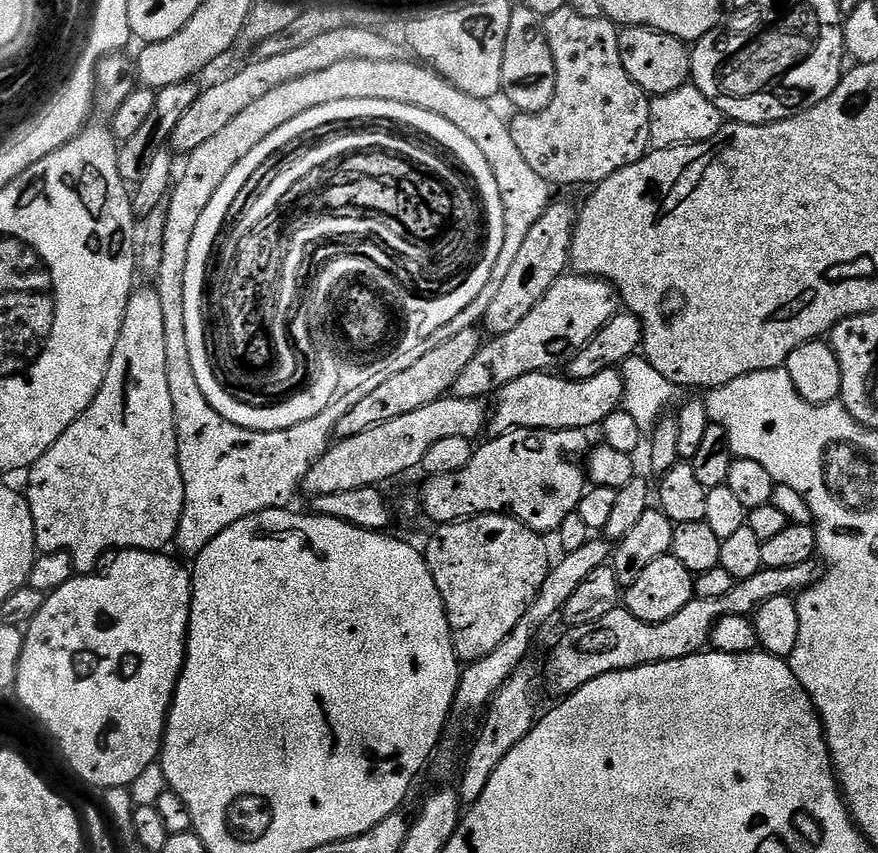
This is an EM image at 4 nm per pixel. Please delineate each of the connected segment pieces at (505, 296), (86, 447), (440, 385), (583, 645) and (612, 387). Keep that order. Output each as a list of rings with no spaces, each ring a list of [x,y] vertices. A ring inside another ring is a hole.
[[[553,202],[548,205],[542,218],[534,222],[529,236],[502,281],[498,298],[494,298],[490,310],[486,310],[484,315],[482,328],[489,337],[510,334],[510,330],[515,330],[522,323],[522,318],[526,318],[526,314],[530,314],[530,310],[542,302],[542,294],[546,294],[546,290],[550,290],[550,286],[554,286],[554,282],[558,282],[558,278],[569,271],[577,215],[575,207],[572,209],[568,204]]]
[[[137,287],[133,291],[130,302],[126,306],[126,314],[122,318],[122,330],[118,334],[118,342],[114,346],[114,354],[110,358],[110,366],[106,370],[106,378],[102,382],[100,392],[94,398],[94,402],[78,417],[73,424],[66,430],[66,434],[62,434],[62,438],[58,438],[58,442],[54,442],[54,446],[50,446],[50,450],[46,450],[46,454],[42,458],[38,458],[38,462],[27,469],[26,477],[28,476],[28,492],[26,491],[26,499],[30,506],[30,514],[34,522],[34,530],[36,531],[36,546],[40,552],[69,552],[72,556],[72,561],[76,567],[77,573],[92,574],[97,571],[96,563],[100,560],[100,555],[103,552],[111,553],[113,550],[123,550],[126,548],[140,548],[144,552],[158,552],[167,549],[167,544],[171,545],[176,539],[176,531],[180,525],[180,515],[184,509],[184,483],[182,482],[182,470],[178,462],[178,438],[176,437],[176,419],[174,418],[174,402],[170,398],[170,385],[166,382],[166,329],[162,326],[162,298],[159,291],[155,287],[140,288]]]
[[[479,327],[462,330],[462,334],[454,334],[450,342],[428,351],[414,366],[399,371],[388,382],[361,399],[358,406],[351,407],[337,422],[336,436],[341,440],[354,438],[354,434],[362,434],[374,426],[382,426],[382,422],[390,422],[390,418],[414,414],[414,410],[420,409],[421,406],[430,406],[430,402],[444,399],[451,393],[454,382],[458,382],[458,374],[462,374],[462,370],[474,359],[474,354],[478,354],[481,343],[482,332]]]
[[[807,560],[802,562],[802,566],[786,566],[786,570],[763,567],[758,574],[754,574],[754,578],[735,581],[730,594],[722,594],[722,598],[696,596],[686,602],[686,606],[682,606],[682,610],[678,610],[674,618],[666,618],[666,622],[642,622],[642,618],[634,618],[634,614],[621,606],[610,610],[610,614],[605,614],[603,618],[598,618],[598,622],[569,627],[568,633],[557,642],[556,649],[548,660],[552,684],[560,694],[571,694],[586,682],[602,678],[602,674],[670,662],[705,651],[709,647],[717,620],[724,616],[751,617],[764,602],[770,602],[770,598],[799,594],[805,588],[812,587],[813,566],[813,561]]]
[[[608,368],[589,380],[570,380],[560,374],[535,372],[522,378],[514,378],[505,388],[500,389],[495,397],[496,408],[491,413],[486,429],[489,437],[501,436],[516,428],[582,428],[603,425],[611,412],[621,407],[624,399],[624,383],[620,380],[616,368]]]

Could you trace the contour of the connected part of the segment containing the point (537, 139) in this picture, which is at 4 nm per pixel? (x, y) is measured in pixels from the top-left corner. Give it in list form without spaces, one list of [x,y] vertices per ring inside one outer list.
[[[567,7],[554,10],[542,21],[556,67],[556,93],[541,112],[511,117],[514,142],[549,186],[601,184],[610,174],[648,155],[652,101],[626,74],[618,50],[620,32],[611,20],[582,18]]]

